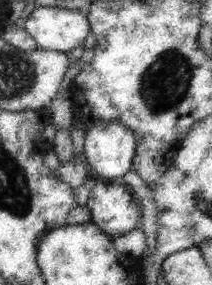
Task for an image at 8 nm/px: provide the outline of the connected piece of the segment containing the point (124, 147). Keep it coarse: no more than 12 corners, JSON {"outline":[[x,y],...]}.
{"outline":[[118,121],[86,129],[83,156],[120,181],[136,156],[134,132]]}

